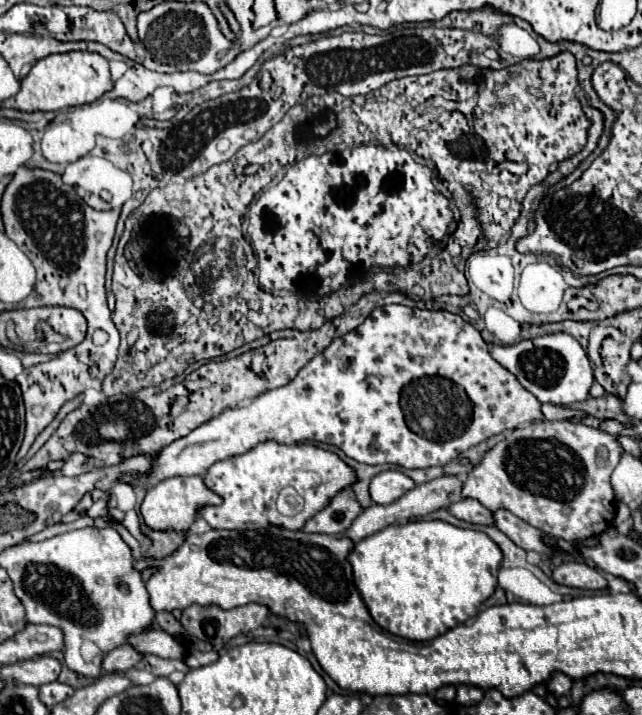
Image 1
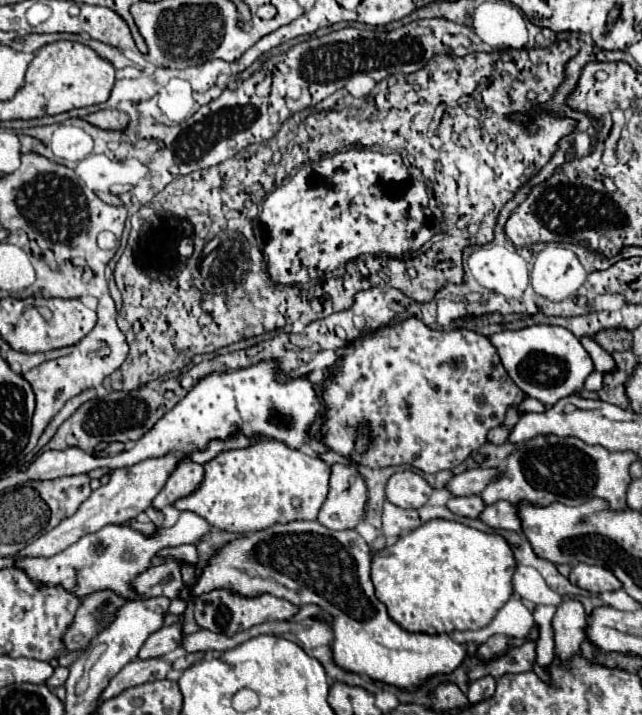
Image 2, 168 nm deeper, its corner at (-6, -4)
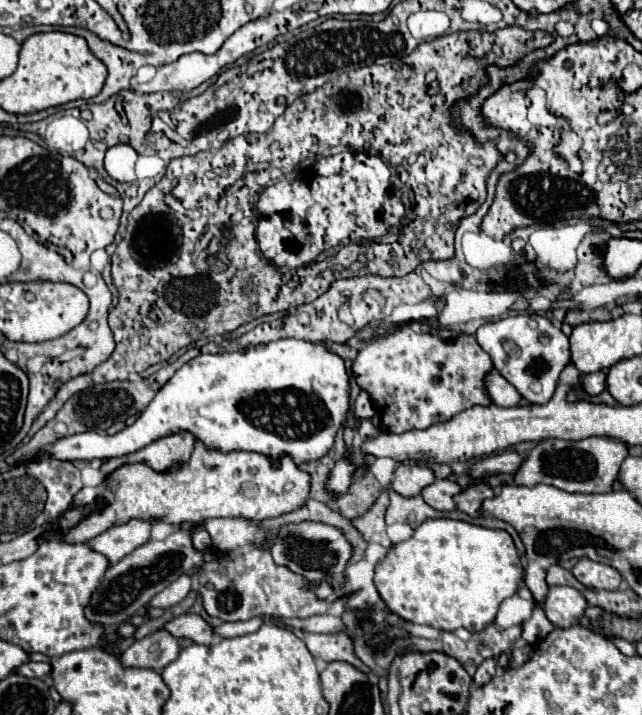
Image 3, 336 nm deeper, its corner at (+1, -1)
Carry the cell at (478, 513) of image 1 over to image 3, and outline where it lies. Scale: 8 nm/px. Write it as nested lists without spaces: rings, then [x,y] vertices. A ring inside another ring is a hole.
[[[435,480],[431,486],[427,486],[423,490],[423,500],[437,508],[437,510],[455,510],[455,500],[453,496],[457,496],[459,492],[463,492],[463,488],[457,482],[451,480]]]

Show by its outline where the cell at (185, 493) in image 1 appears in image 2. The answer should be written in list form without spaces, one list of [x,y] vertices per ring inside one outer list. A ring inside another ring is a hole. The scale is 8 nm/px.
[[[182,457],[176,463],[176,469],[170,473],[166,485],[158,493],[158,499],[154,499],[156,509],[164,509],[166,505],[172,505],[176,499],[190,495],[204,477],[204,469],[200,463],[192,461],[190,457]]]

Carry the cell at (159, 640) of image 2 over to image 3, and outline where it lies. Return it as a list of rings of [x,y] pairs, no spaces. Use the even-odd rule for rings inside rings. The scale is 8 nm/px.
[[[183,614],[173,620],[169,620],[163,630],[171,632],[175,638],[187,638],[197,644],[211,644],[213,642],[213,630],[205,620],[197,614]]]

